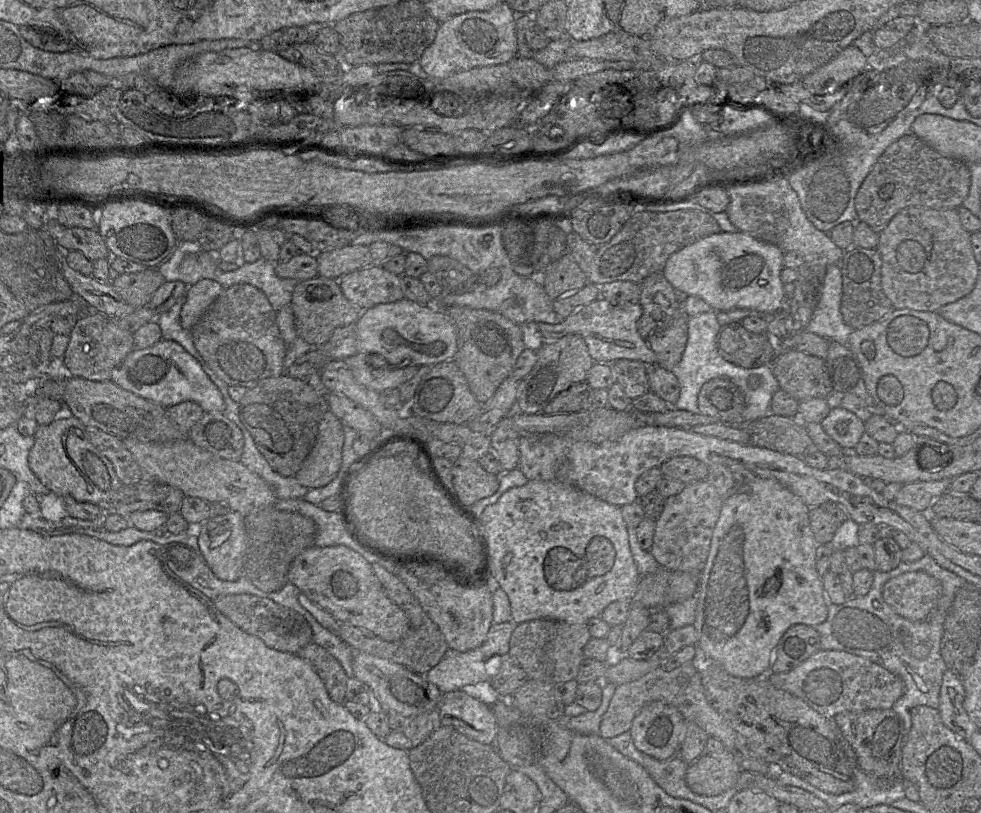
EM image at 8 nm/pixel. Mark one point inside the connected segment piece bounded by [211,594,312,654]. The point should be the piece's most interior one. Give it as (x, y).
(280, 628)

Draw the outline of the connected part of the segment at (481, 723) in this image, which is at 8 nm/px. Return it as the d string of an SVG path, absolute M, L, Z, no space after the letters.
M455 690L442 693L436 709L442 726L452 727L469 739L494 746L497 723L490 705L471 697L464 690Z

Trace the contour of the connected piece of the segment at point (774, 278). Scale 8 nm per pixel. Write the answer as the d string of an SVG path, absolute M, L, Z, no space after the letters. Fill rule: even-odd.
M721 231L670 255L661 273L680 295L698 296L716 312L747 308L774 315L785 306L780 279L783 256L784 252L774 244L747 233Z

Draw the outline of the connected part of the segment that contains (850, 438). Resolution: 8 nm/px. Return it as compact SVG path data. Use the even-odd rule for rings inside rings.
M835 404L820 425L844 451L853 452L865 433L864 423L852 412Z

